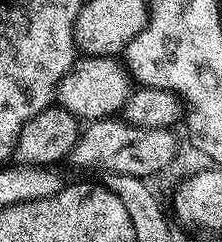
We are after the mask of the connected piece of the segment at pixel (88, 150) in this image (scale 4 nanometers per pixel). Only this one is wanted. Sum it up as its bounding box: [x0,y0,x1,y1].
[72,118,178,178]

